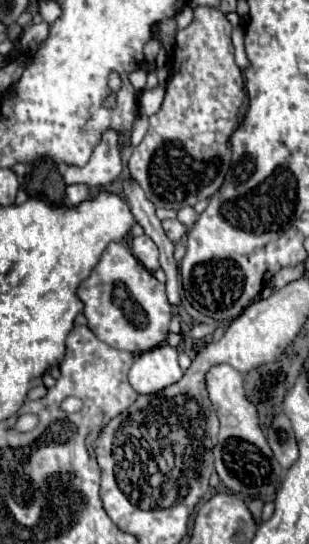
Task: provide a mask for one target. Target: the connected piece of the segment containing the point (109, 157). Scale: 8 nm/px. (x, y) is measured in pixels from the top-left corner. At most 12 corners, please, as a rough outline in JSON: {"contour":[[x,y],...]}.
{"contour":[[107,129],[85,167],[67,167],[65,183],[105,187],[121,175],[119,135]]}

